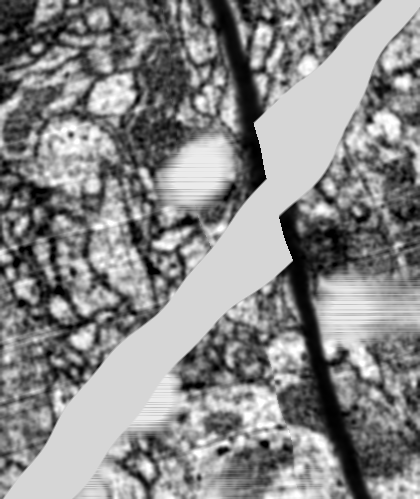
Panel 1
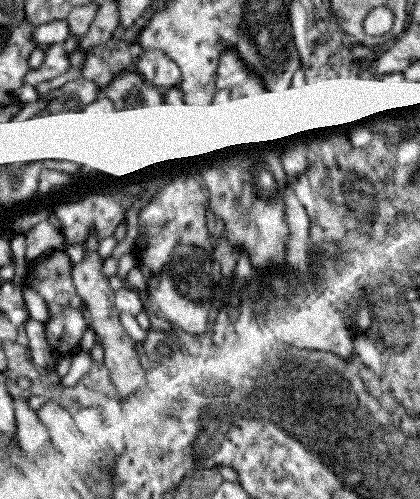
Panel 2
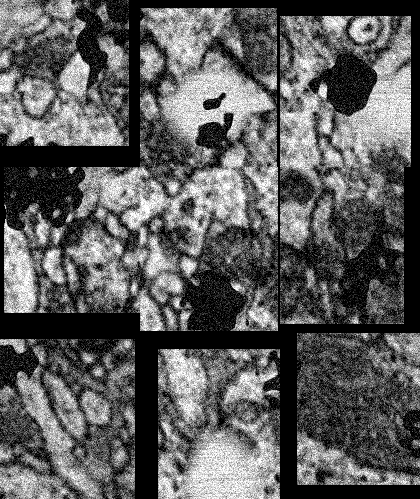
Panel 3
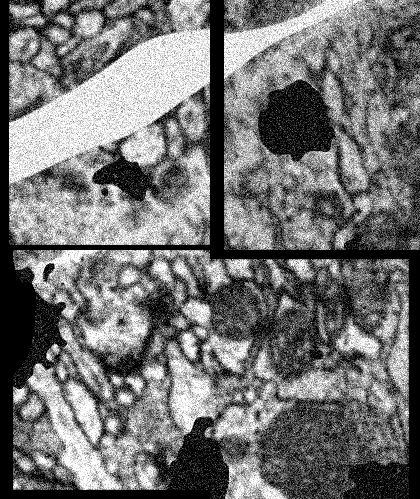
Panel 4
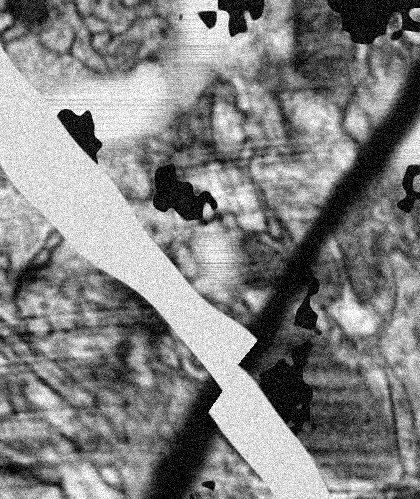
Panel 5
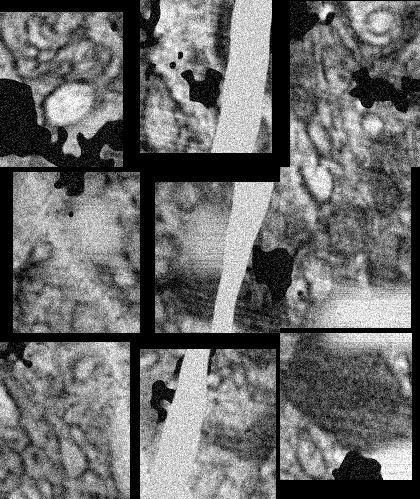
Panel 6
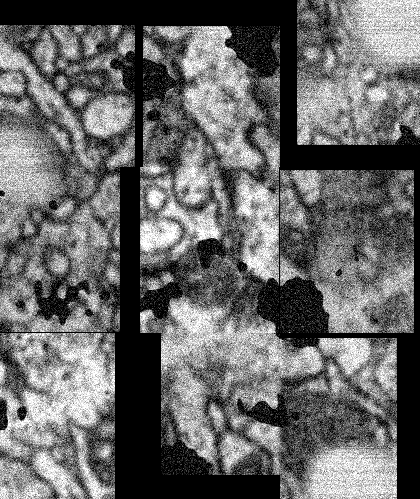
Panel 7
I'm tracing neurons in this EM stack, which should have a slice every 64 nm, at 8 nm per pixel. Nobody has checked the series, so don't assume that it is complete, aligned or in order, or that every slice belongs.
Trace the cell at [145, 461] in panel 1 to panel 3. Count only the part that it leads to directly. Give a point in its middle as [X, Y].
[120, 456]

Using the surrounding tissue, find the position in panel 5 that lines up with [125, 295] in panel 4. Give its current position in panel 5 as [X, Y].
[74, 299]

